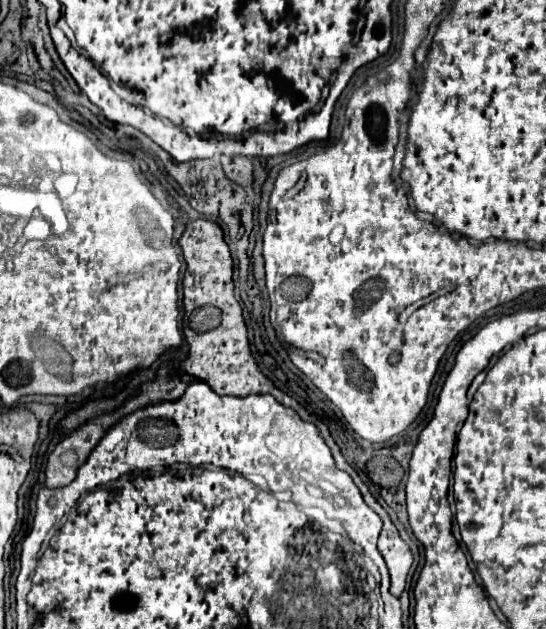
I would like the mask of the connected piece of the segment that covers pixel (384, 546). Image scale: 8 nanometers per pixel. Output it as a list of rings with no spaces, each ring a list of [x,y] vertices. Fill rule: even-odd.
[[[373,502],[371,508],[383,520],[383,530],[379,534],[379,552],[385,558],[385,564],[387,564],[389,574],[391,574],[391,594],[399,596],[403,592],[403,588],[405,588],[407,572],[409,572],[409,568],[413,564],[413,554],[411,554],[409,546],[401,540],[399,530],[391,522],[389,514],[377,502]]]

